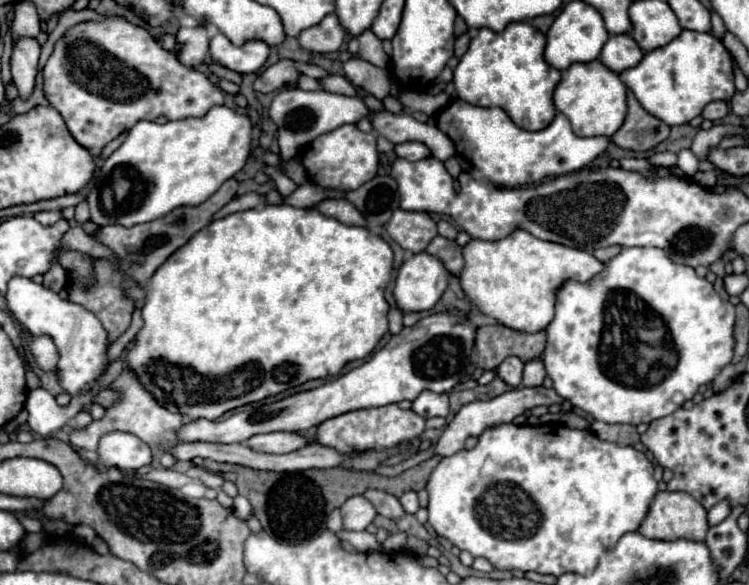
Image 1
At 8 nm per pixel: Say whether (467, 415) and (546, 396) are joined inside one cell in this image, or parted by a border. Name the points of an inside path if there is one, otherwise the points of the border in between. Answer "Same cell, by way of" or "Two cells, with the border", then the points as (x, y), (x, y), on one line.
Same cell, by way of (506, 403)

